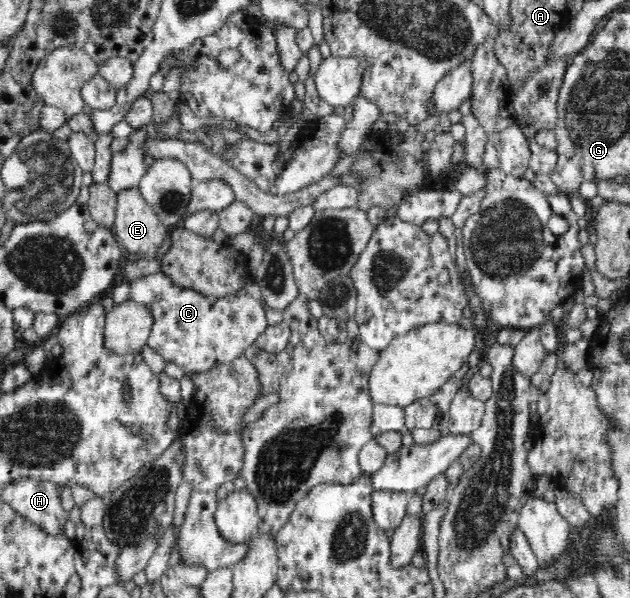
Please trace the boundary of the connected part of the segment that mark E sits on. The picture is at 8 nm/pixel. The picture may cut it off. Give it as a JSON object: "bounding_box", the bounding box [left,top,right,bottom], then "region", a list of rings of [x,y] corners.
{"bounding_box":[111,188,172,259],"region":[[[138,188],[120,192],[117,194],[117,198],[115,226],[111,229],[116,241],[124,252],[139,254],[144,259],[156,259],[155,256],[157,256],[159,248],[165,244],[165,238],[172,228],[161,222],[159,215],[150,208]]]}

